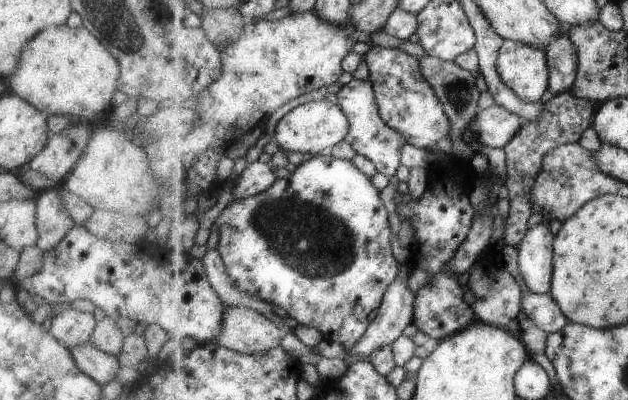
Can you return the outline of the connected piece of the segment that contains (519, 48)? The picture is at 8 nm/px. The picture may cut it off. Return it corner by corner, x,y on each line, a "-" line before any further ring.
505,39
498,69
502,79
524,101
546,98
551,75
545,47

